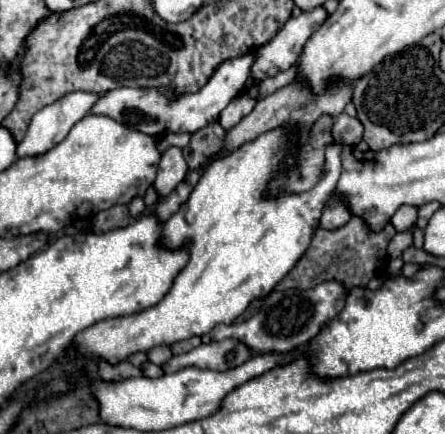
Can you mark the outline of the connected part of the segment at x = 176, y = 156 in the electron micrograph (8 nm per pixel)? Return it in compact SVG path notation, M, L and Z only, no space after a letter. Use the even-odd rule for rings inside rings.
M171 146L161 154L159 162L159 172L155 178L155 190L159 196L167 196L175 190L175 186L185 178L187 174L187 162L183 158L181 148Z

